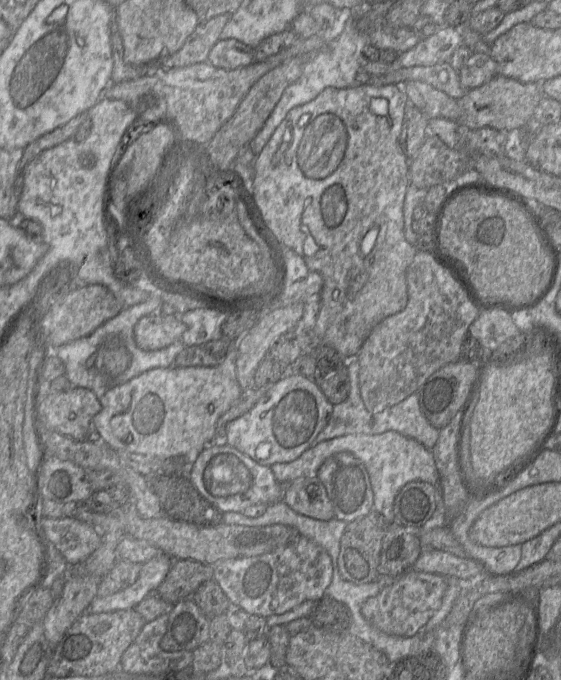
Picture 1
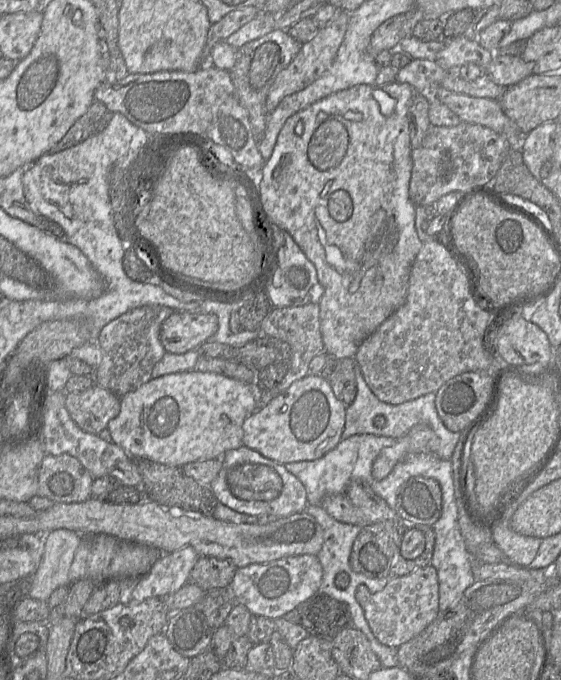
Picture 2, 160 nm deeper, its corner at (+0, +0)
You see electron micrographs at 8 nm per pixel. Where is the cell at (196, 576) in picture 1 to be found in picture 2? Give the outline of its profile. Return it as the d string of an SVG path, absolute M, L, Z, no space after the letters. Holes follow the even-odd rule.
M200 556L190 573L190 583L204 591L228 588L238 567L230 560Z

